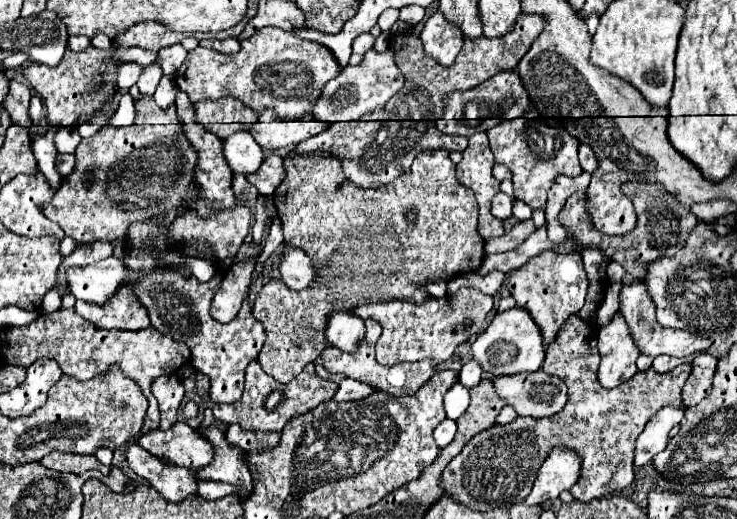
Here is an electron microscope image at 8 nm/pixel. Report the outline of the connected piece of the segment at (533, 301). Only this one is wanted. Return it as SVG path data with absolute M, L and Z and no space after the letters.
M547 250L531 258L525 266L511 270L507 274L507 288L513 294L517 306L525 308L533 316L533 320L541 328L543 342L547 346L555 338L563 322L571 314L577 314L577 310L581 310L585 296L587 296L589 280L587 280L583 262L581 262L581 254L561 256L553 250Z

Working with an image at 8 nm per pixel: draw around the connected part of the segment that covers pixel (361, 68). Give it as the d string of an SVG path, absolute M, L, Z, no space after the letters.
M371 48L357 66L345 66L337 78L327 82L321 98L317 100L313 108L313 118L329 122L329 124L341 122L341 120L359 120L363 114L385 106L385 102L395 92L401 90L403 82L405 80L403 80L401 70L395 64L393 50L387 48L385 52L377 52L375 48Z

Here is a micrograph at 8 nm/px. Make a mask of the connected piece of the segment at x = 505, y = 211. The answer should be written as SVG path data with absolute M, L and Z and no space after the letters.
M499 192L499 194L493 198L493 208L491 208L491 212L493 212L499 220L505 220L505 218L511 218L511 206L513 206L513 200L511 200L507 194Z

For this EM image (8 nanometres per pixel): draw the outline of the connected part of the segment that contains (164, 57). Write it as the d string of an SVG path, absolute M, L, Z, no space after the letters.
M175 44L175 46L171 46L171 48L159 50L155 64L159 64L159 66L163 68L163 74L175 74L177 68L183 64L185 56L187 56L187 50L185 50L183 46Z

